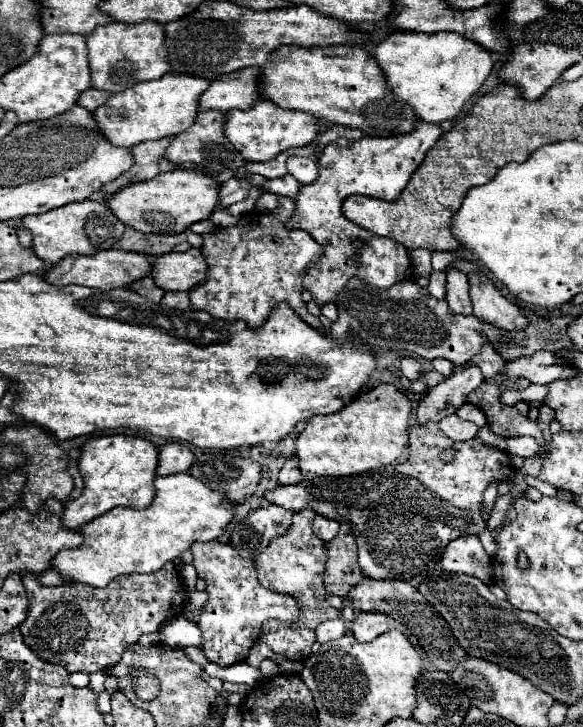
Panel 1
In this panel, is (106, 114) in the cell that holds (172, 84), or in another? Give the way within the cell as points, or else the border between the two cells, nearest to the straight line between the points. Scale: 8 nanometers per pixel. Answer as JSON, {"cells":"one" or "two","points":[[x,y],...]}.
{"cells":"one","points":[[151,105],[144,115]]}

